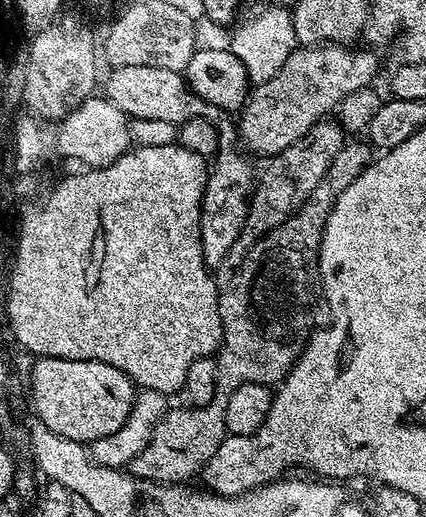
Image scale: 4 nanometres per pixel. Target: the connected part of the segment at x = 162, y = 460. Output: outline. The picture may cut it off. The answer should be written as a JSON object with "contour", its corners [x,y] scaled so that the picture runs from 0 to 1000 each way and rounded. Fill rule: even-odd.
{"contour":[[[563,518],[535,547],[516,559],[514,615],[519,617],[519,669],[505,683],[514,708],[514,758],[502,774],[479,785],[399,787],[359,822],[359,836],[340,867],[308,896],[315,921],[343,932],[385,932],[399,940],[423,938],[479,907],[481,896],[514,870],[528,849],[528,768],[573,743],[627,743],[641,747],[650,720],[622,720],[641,712],[641,673],[650,665],[622,665],[603,642],[585,642],[585,573],[575,573],[575,549],[585,549],[585,518]]]}

